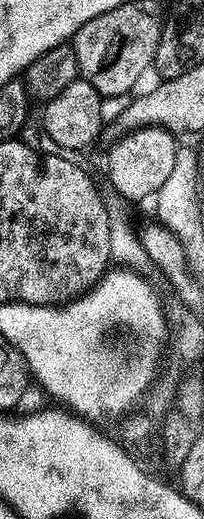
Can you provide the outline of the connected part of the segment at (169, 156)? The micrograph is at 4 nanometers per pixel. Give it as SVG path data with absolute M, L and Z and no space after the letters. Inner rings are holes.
M143 126L140 130L121 134L111 145L108 150L108 178L113 188L122 197L140 202L143 198L151 199L155 196L169 179L174 167L178 138L160 126Z

